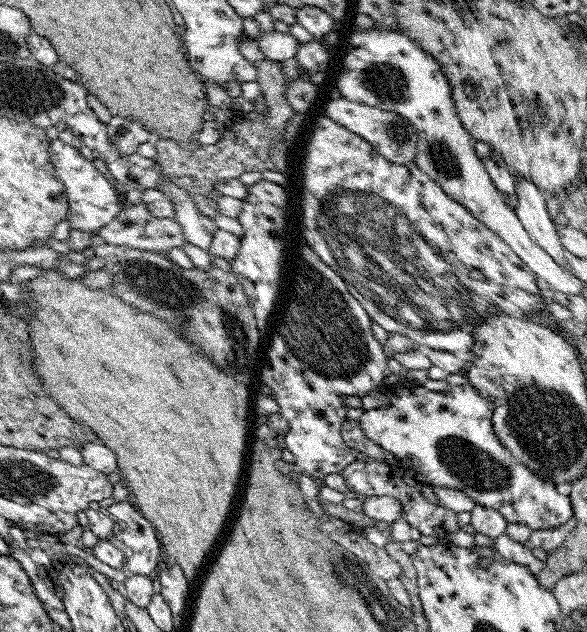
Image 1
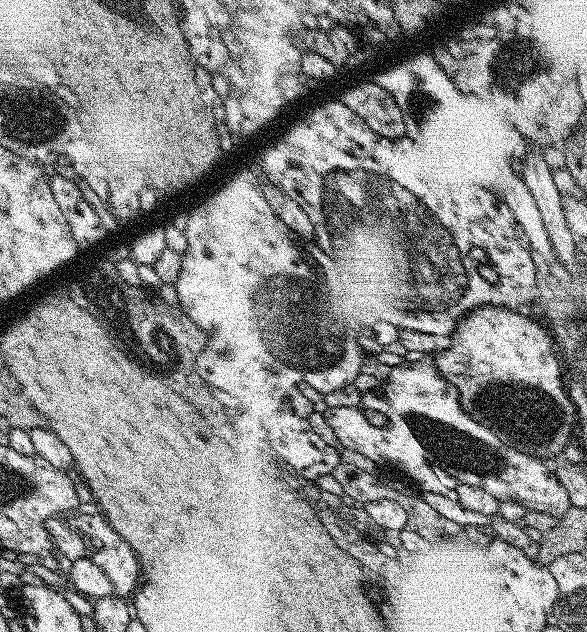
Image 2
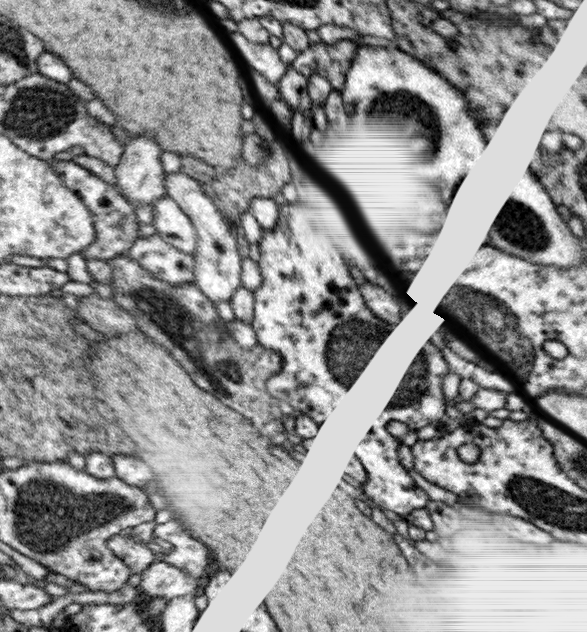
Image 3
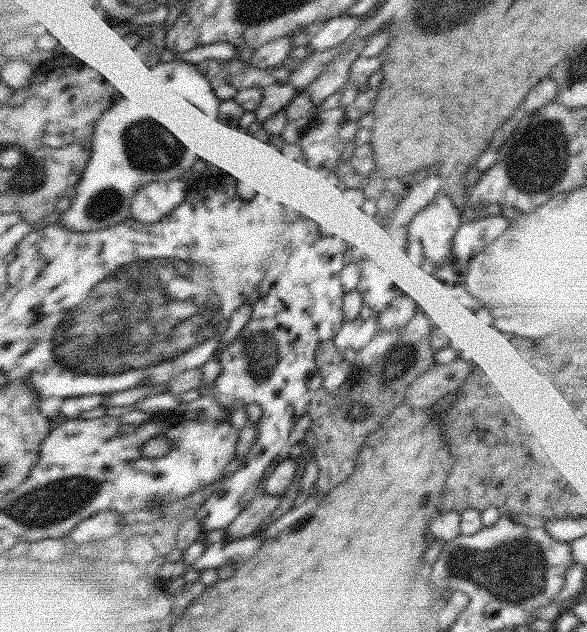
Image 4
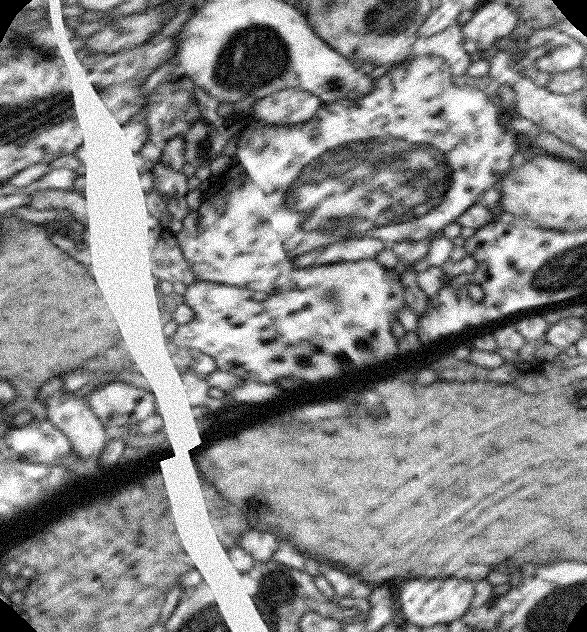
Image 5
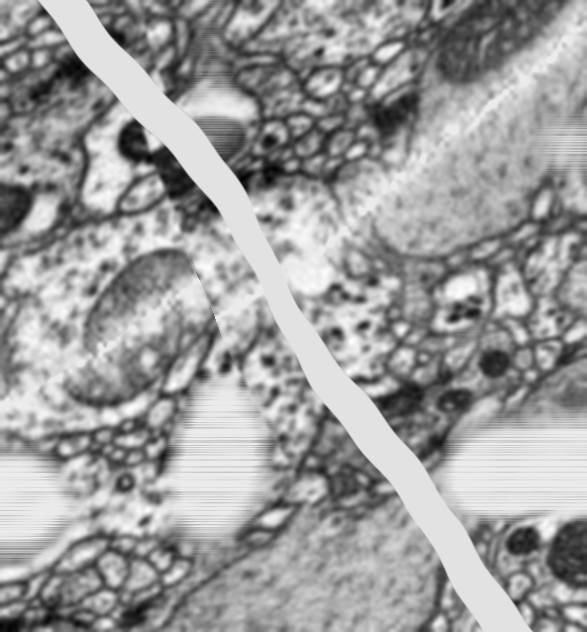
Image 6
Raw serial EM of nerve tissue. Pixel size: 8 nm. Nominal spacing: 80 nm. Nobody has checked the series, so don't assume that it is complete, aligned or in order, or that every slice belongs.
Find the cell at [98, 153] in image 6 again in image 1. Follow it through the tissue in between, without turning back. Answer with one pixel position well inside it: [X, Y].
[379, 67]

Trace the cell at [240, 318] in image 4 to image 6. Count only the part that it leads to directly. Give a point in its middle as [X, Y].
[179, 373]

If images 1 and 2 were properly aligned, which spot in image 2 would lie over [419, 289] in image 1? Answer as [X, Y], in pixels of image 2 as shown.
[413, 270]

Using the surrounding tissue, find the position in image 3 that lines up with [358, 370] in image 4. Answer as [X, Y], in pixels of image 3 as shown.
[214, 328]

